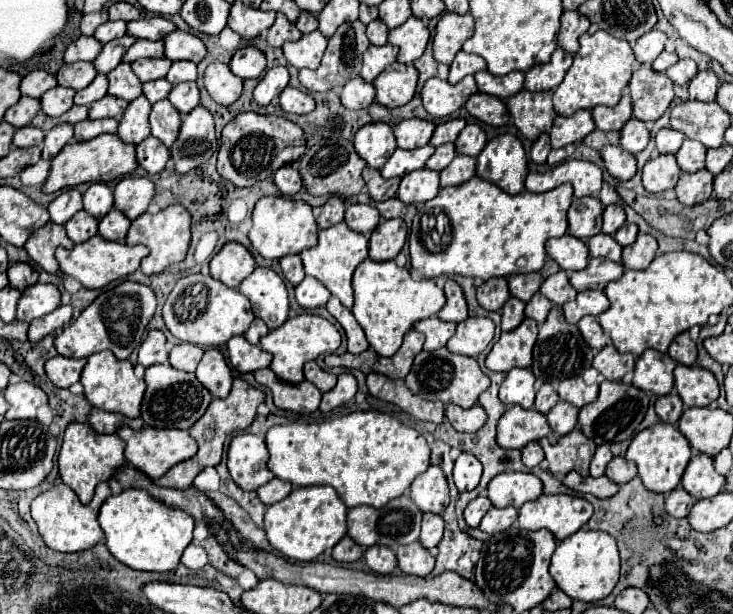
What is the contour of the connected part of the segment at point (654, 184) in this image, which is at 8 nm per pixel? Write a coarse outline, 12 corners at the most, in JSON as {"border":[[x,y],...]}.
{"border":[[672,154],[646,162],[642,184],[658,194],[674,188],[680,168]]}

